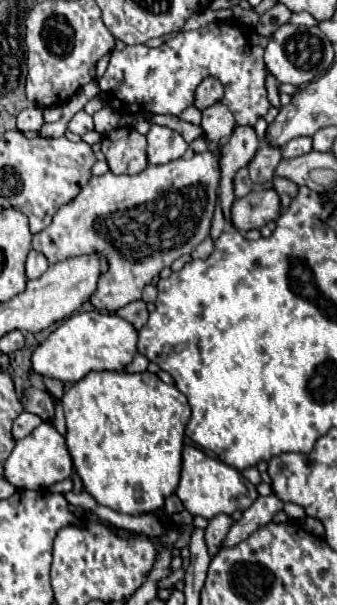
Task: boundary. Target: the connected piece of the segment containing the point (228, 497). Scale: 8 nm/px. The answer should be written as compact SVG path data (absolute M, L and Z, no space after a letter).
M185 446L177 496L181 498L181 502L193 516L213 518L217 514L233 514L235 510L249 508L257 500L259 494L249 480L245 482L245 478L239 470L223 464L221 460L207 456L203 450L199 450L195 446Z

